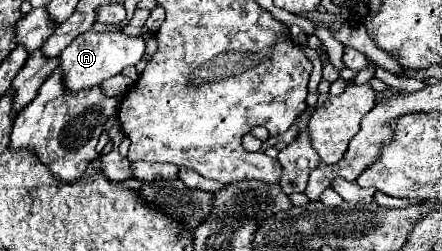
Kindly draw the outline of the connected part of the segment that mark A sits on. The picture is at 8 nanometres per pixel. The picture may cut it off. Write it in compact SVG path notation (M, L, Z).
M94 31L82 33L80 37L76 37L76 39L60 53L60 69L64 71L64 73L62 73L64 89L70 91L70 93L78 93L78 91L90 89L90 87L94 87L94 85L100 85L102 81L106 81L106 79L118 75L124 67L136 65L136 63L142 59L144 49L146 49L146 43L144 43L140 37L126 37L124 33L94 33Z

